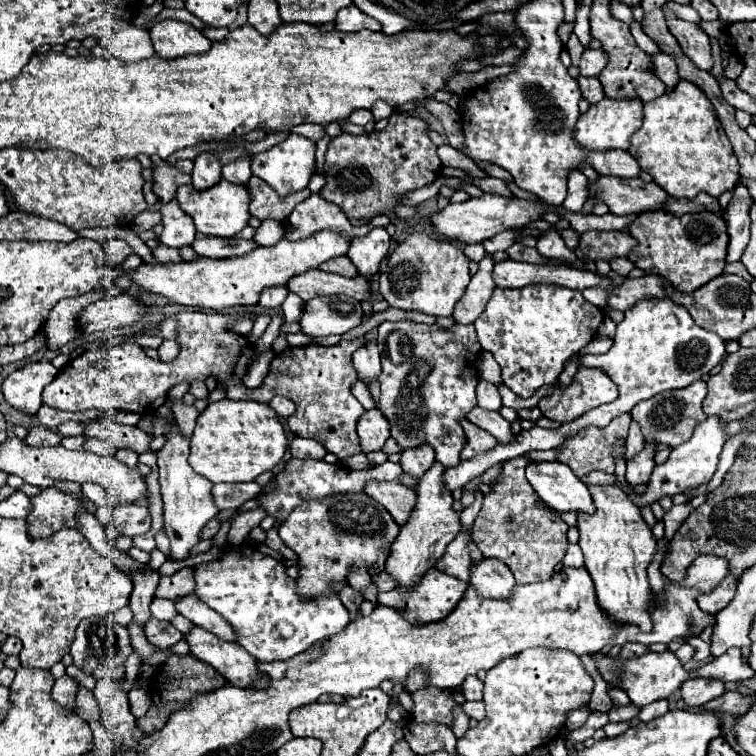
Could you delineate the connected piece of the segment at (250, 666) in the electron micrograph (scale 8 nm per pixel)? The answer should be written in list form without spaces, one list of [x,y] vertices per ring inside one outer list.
[[[196,625],[188,633],[184,633],[184,639],[190,645],[190,653],[200,661],[212,665],[226,681],[238,687],[256,689],[268,685],[268,679],[262,679],[256,669],[256,659],[250,657],[238,643],[224,641]]]

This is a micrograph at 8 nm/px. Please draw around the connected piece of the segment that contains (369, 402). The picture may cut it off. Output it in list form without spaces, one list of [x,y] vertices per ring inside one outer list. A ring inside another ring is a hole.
[[[357,380],[352,385],[351,391],[366,410],[375,408],[375,403],[370,395],[370,392],[362,381]]]

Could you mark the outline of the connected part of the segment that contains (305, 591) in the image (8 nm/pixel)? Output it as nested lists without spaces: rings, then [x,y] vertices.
[[[364,491],[334,493],[322,501],[300,503],[278,529],[282,541],[298,555],[302,571],[298,577],[298,591],[306,597],[330,591],[330,581],[344,581],[350,567],[384,563],[382,547],[390,547],[400,533],[400,525],[390,513],[378,505]]]

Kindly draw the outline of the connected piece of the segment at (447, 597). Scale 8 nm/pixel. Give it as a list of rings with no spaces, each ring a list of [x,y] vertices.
[[[428,569],[422,577],[422,581],[416,587],[408,587],[408,589],[398,589],[398,591],[386,591],[378,595],[378,603],[382,605],[390,605],[394,609],[402,609],[406,611],[406,619],[412,625],[428,625],[428,623],[436,623],[444,617],[448,617],[452,613],[452,609],[456,607],[456,603],[462,599],[464,591],[466,591],[466,583],[458,581],[446,573],[440,573],[438,569]]]

